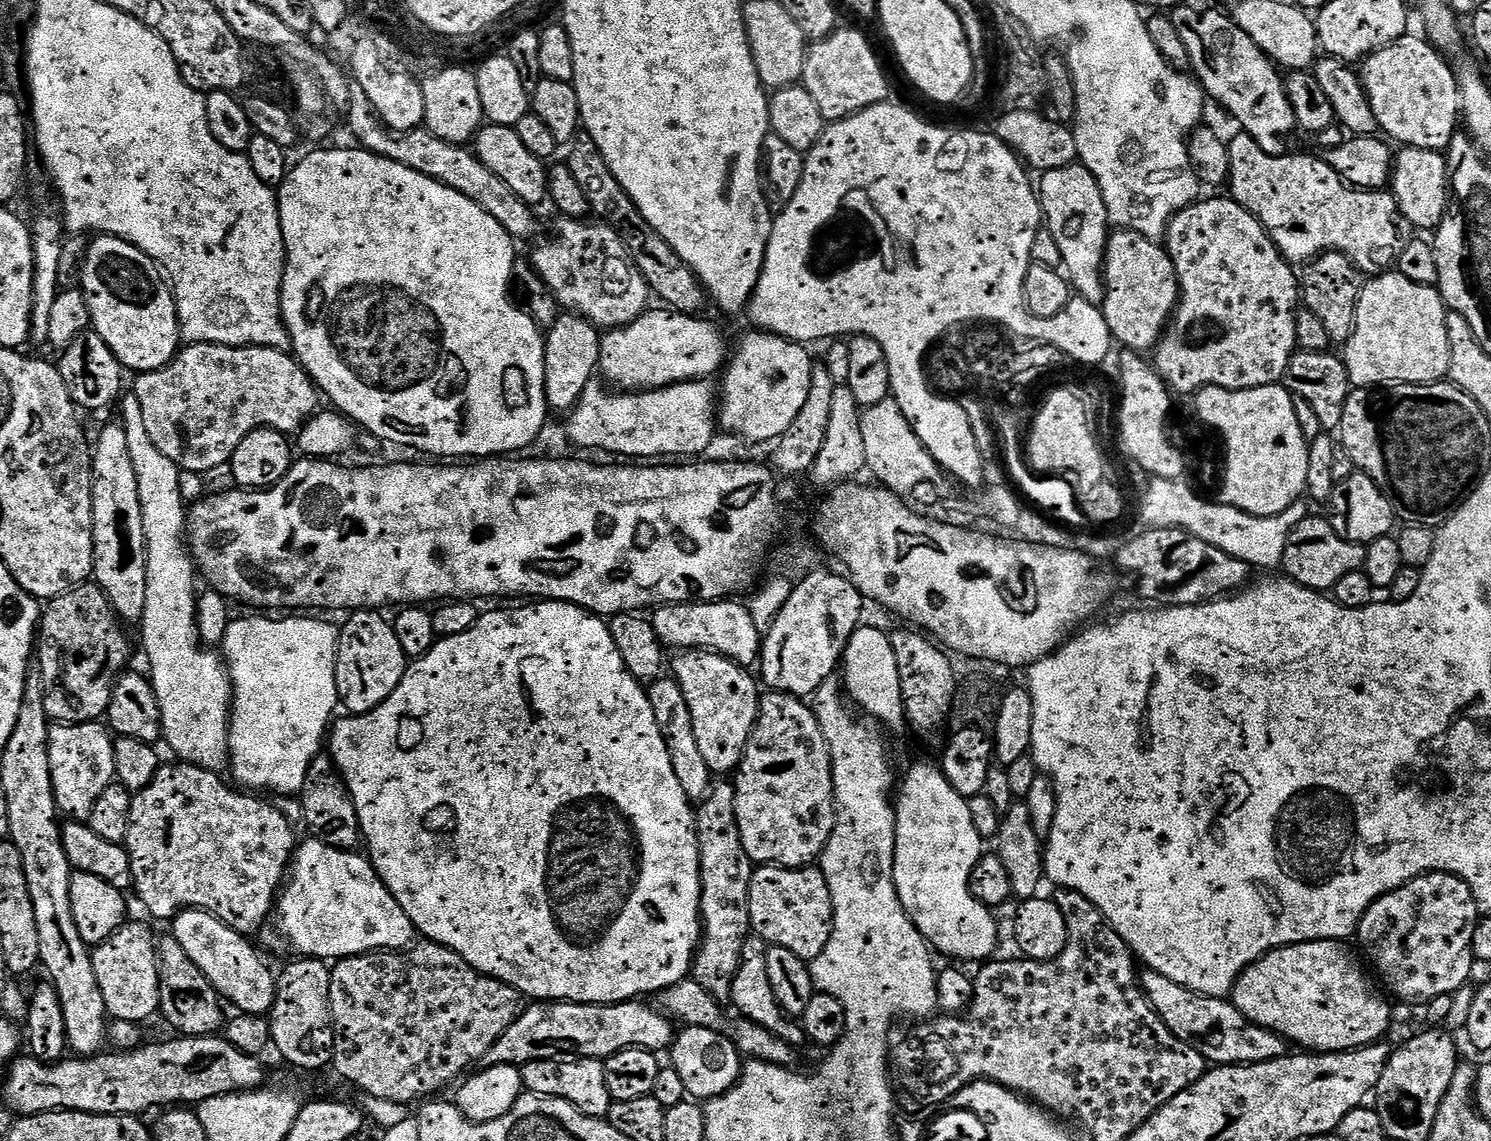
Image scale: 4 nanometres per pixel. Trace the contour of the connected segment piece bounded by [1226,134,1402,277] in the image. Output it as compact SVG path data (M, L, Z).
M1245 134L1229 139L1227 146L1230 174L1226 188L1227 191L1232 191L1229 192L1231 199L1257 216L1285 260L1300 266L1315 260L1324 252L1340 252L1343 256L1350 257L1361 273L1369 277L1389 271L1399 261L1402 239L1400 240L1400 228L1396 223L1401 223L1402 217L1391 191L1353 188L1345 184L1343 178L1319 155L1271 156L1259 148L1254 138Z

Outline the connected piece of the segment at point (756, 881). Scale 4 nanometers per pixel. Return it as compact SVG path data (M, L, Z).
M757 867L750 882L748 905L751 931L771 947L790 950L809 962L826 950L832 933L832 899L830 886L819 867Z

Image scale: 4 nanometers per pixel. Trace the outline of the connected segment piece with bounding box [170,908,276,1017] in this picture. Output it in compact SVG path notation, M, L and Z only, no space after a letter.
M186 908L179 912L172 917L170 927L170 935L178 940L178 946L182 946L186 954L190 954L190 962L206 974L216 993L229 1005L232 1003L237 1013L262 1017L271 1013L276 997L276 976L264 965L249 937L200 908Z

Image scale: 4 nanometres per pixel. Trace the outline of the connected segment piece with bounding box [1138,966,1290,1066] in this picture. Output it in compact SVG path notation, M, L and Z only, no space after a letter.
M1147 966L1141 967L1138 975L1140 989L1144 991L1144 997L1158 1018L1162 1018L1162 1022L1166 1022L1169 1030L1182 1042L1194 1046L1194 1050L1198 1050L1198 1054L1202 1054L1209 1065L1257 1064L1289 1055L1290 1048L1284 1037L1246 1018L1246 1014L1242 1014L1242 1010L1238 1010L1231 999L1203 996L1194 990L1186 990L1186 986L1170 982L1166 974L1158 974Z

